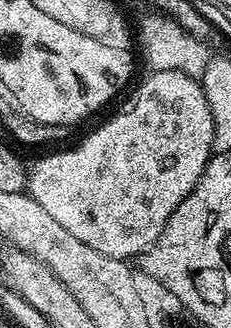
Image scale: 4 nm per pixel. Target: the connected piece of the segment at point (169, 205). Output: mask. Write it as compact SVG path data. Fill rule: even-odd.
M157 70L148 72L147 75L148 77L136 87L135 94L132 95L131 102L124 107L123 113L109 118L104 125L97 126L80 145L72 144L70 147L48 152L51 153L48 157L41 158L35 166L32 164L27 171L25 192L52 219L57 219L57 223L61 223L61 227L65 227L65 231L69 231L69 235L74 235L75 238L81 239L81 243L85 243L85 247L93 247L93 251L101 251L101 255L109 255L118 261L138 258L149 247L153 247L153 243L157 243L161 231L165 231L165 223L169 223L169 215L173 215L173 211L177 211L177 207L189 195L189 191L193 191L193 187L203 177L205 167L213 156L213 115L210 113L209 103L206 101L205 91L200 82L196 78L177 70Z

